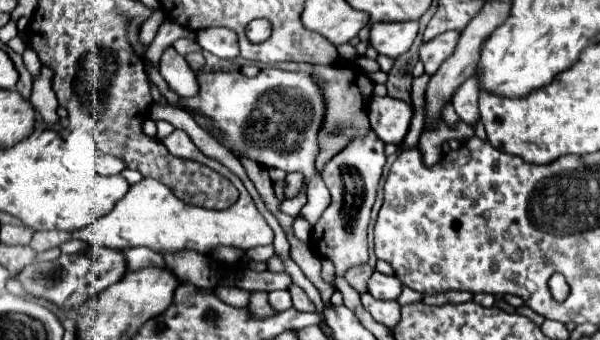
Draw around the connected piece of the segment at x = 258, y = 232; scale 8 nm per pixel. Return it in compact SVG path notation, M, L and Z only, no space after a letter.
M175 129L169 137L161 139L161 143L169 149L173 155L181 157L193 157L197 163L205 163L225 175L237 189L239 189L239 199L233 203L229 209L201 209L195 205L187 205L181 199L169 191L169 187L161 185L159 181L153 179L141 179L139 183L131 185L129 191L125 193L123 199L117 201L117 205L101 219L97 219L93 225L73 233L75 239L83 239L87 243L101 243L105 247L117 247L117 249L127 249L127 247L147 247L151 251L157 251L161 255L165 253L179 253L179 251L195 251L201 255L211 255L213 249L219 245L231 245L247 251L257 245L269 245L273 243L273 231L263 219L263 215L257 211L251 195L247 193L245 185L237 175L233 175L227 167L221 163L205 157L189 139L185 131Z

